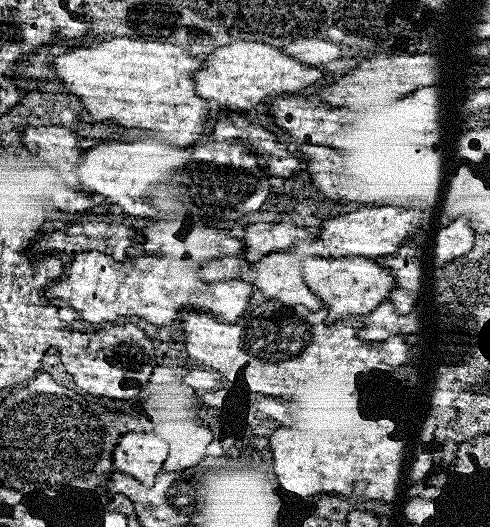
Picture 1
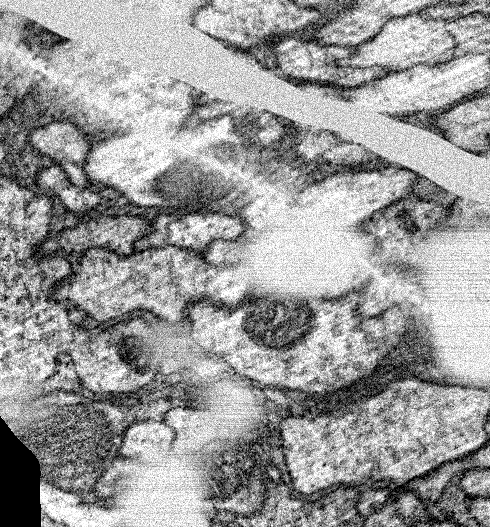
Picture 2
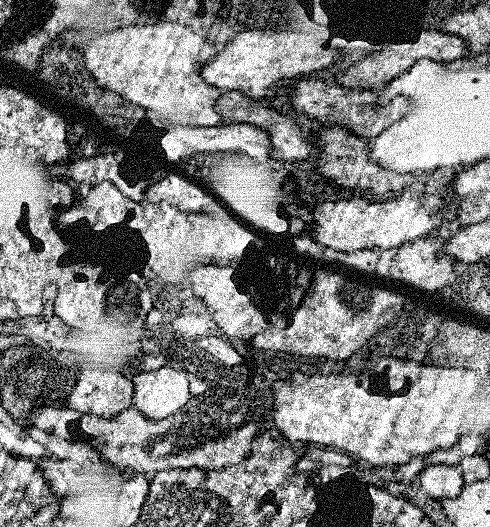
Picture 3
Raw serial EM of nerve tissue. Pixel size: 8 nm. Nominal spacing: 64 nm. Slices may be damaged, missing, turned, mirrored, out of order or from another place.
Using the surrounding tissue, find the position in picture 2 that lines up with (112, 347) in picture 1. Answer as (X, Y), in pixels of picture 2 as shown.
(119, 346)

